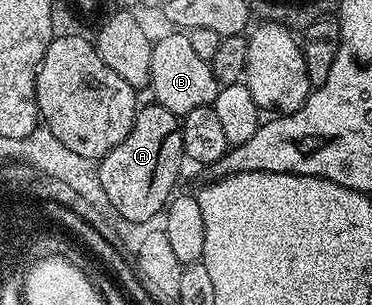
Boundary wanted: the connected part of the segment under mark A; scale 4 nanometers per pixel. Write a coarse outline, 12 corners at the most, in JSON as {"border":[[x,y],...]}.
{"border":[[139,105],[97,163],[124,221],[166,209],[182,170],[179,115]]}

